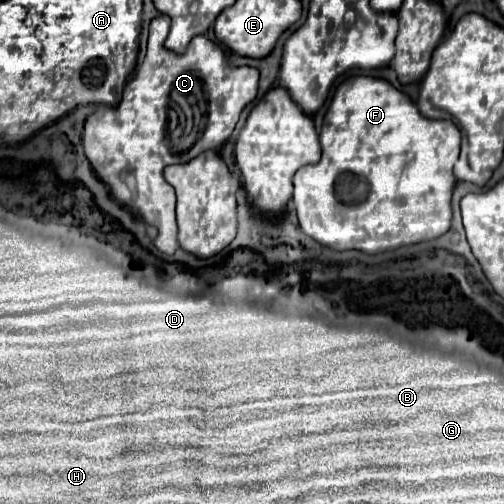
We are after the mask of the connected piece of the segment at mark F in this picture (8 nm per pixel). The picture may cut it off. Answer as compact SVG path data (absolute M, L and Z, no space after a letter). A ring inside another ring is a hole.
M354 76L354 78L348 78L346 82L342 82L338 88L336 88L336 94L330 102L330 108L324 116L324 124L322 124L322 132L320 132L320 146L322 146L322 158L318 164L312 164L312 166L302 166L296 174L294 174L294 206L296 206L296 212L298 212L298 220L300 220L300 228L304 234L308 234L310 238L314 238L316 242L320 242L322 246L328 246L328 248L334 248L334 250L360 250L360 252L366 252L366 254L378 254L378 252L386 252L386 250L396 250L400 246L410 246L410 244L418 244L418 242L426 242L426 240L434 240L434 238L440 238L442 234L446 234L452 226L452 206L450 206L450 200L452 200L452 190L454 190L454 184L456 184L456 178L452 174L452 166L454 162L458 160L458 154L460 154L460 140L462 140L462 134L460 130L450 122L450 120L430 120L430 118L424 118L416 104L406 96L402 94L400 90L396 90L390 82L382 80L382 78L370 78L370 76ZM342 174L354 174L354 176L360 176L368 182L370 186L370 192L368 192L368 198L360 204L344 204L340 202L342 198L340 196L350 196L350 194L338 194L338 178Z

